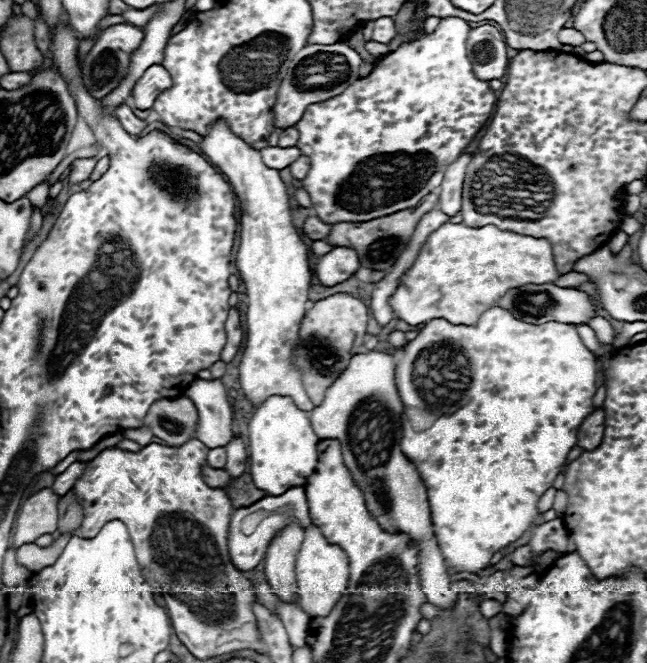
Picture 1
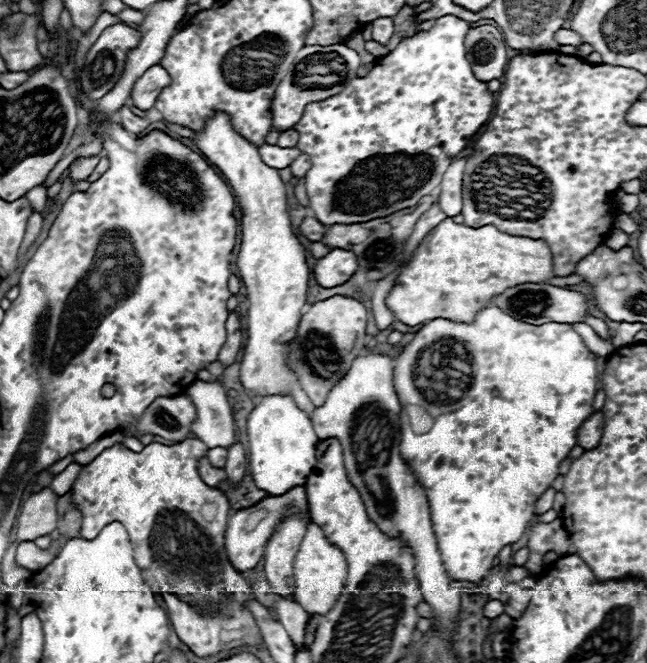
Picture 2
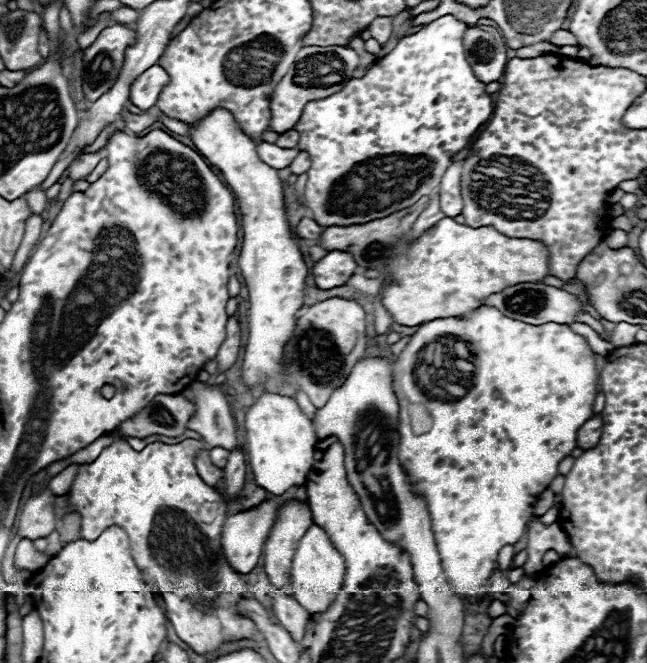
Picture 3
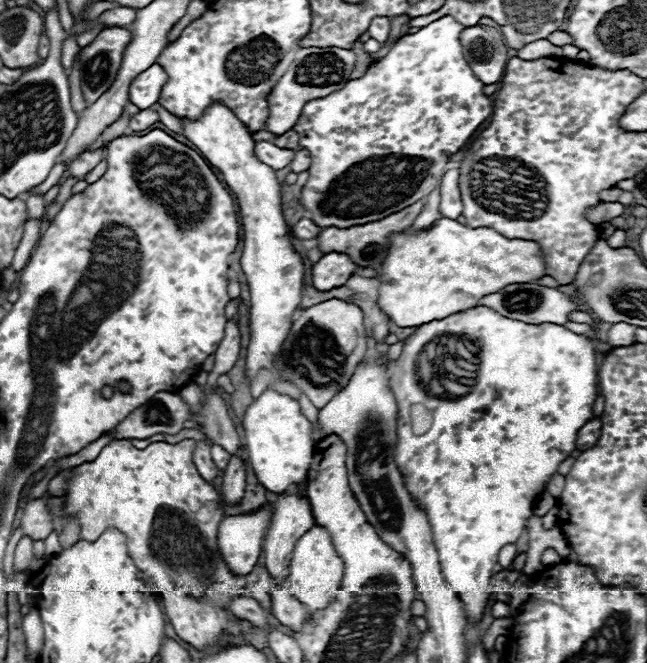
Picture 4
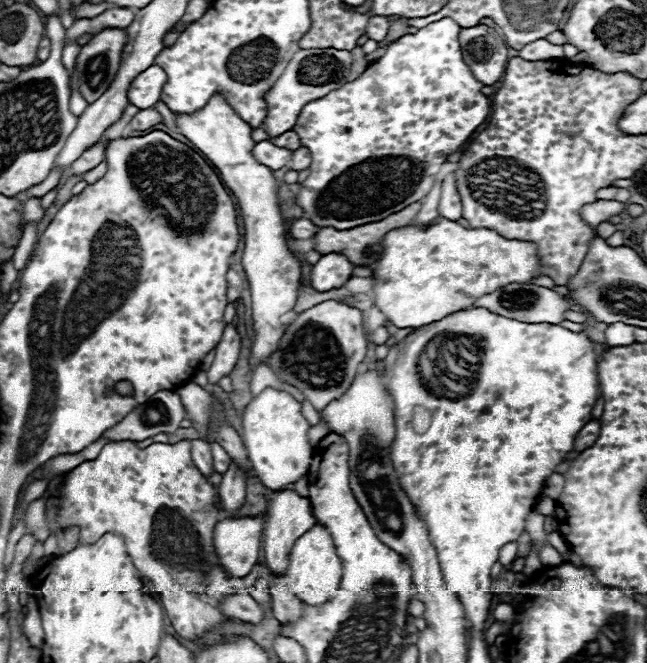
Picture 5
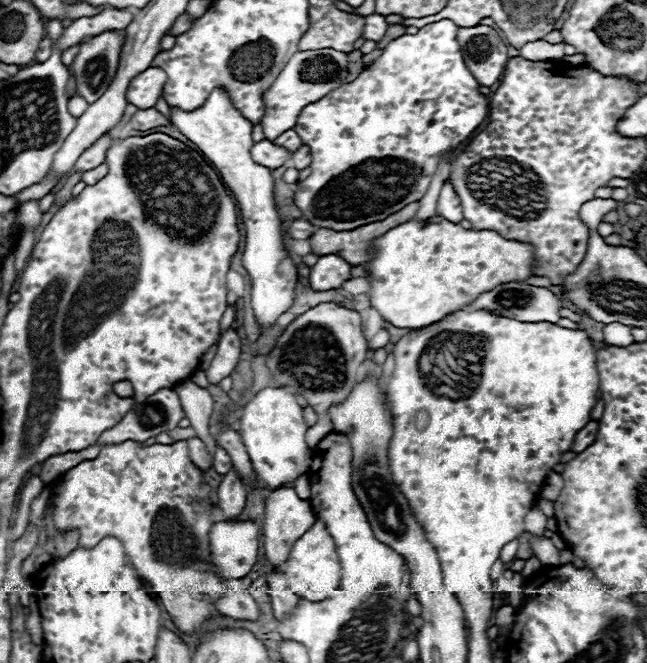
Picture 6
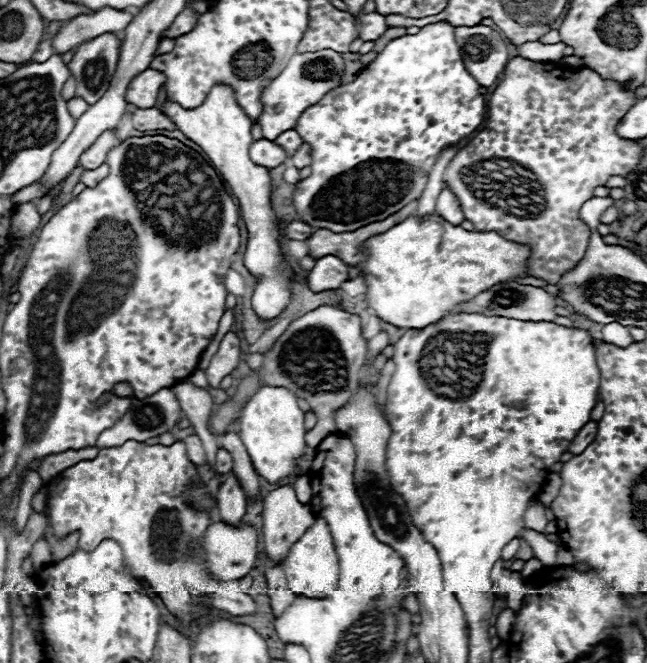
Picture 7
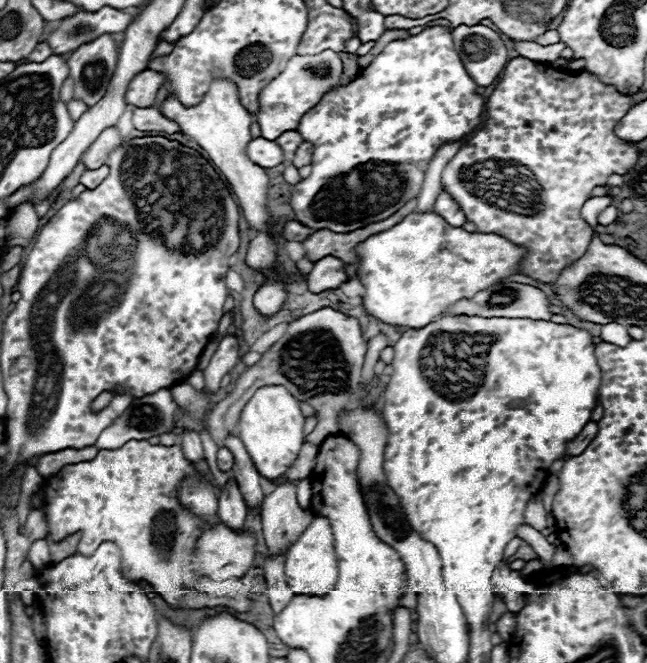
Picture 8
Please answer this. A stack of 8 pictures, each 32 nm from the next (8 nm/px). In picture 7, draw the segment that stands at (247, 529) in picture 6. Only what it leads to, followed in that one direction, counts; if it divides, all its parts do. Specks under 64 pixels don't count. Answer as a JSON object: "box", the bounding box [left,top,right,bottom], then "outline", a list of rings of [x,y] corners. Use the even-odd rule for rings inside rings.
{"box":[204,522,258,580],"outline":[[[216,522],[204,534],[204,566],[212,578],[232,580],[250,572],[256,560],[258,536],[252,526],[228,526]]]}

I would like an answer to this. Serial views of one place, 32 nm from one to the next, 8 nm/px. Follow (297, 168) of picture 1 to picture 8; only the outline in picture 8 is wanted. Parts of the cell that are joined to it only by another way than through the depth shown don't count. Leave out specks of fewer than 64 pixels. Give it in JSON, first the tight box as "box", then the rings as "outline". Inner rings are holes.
{"box":[292,142,314,168],"outline":[[[302,142],[302,144],[298,146],[298,150],[296,150],[296,154],[294,154],[294,160],[292,160],[292,164],[294,164],[296,168],[302,168],[302,166],[310,164],[310,160],[312,160],[312,152],[314,152],[312,144],[308,144],[308,142]]]}

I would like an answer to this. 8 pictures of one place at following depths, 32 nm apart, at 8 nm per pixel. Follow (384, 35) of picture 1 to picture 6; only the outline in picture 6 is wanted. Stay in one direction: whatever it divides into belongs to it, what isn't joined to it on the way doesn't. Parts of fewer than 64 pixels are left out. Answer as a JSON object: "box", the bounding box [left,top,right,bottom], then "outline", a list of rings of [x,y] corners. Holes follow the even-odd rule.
{"box":[362,14,388,42],"outline":[[[370,14],[364,18],[364,30],[362,30],[362,38],[364,40],[374,40],[378,42],[388,30],[388,22],[384,16],[380,14]]]}

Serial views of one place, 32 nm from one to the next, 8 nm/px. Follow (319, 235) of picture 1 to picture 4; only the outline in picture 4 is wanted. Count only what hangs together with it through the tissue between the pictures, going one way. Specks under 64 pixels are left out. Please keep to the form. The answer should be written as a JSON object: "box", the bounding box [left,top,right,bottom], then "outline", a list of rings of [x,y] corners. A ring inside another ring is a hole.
{"box":[292,218,320,240],"outline":[[[302,218],[298,220],[294,226],[292,226],[292,236],[294,238],[300,238],[300,240],[310,240],[310,238],[316,238],[320,234],[320,226],[316,226],[312,220],[308,218]]]}

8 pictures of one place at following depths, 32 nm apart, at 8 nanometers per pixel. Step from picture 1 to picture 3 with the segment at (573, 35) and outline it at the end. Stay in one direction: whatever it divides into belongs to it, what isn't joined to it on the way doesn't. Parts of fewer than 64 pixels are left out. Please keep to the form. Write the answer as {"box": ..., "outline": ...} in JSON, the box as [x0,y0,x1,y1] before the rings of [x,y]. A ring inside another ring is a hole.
{"box":[550,30,576,46],"outline":[[[558,30],[558,32],[554,32],[552,38],[550,38],[550,42],[556,44],[556,46],[566,46],[566,44],[576,46],[576,38],[574,38],[568,30]]]}

